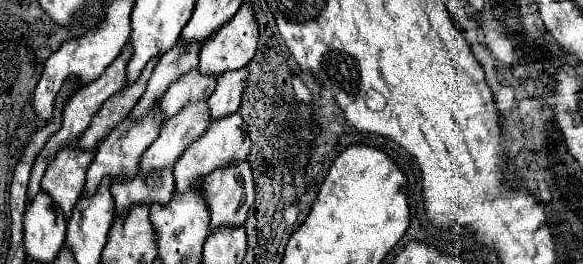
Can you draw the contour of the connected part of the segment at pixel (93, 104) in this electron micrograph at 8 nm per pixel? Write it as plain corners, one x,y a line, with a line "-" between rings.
125,44
123,52
113,60
113,64
111,64
97,80
93,80
93,84
89,84
89,88
79,88
79,90
67,100
67,104
65,104
65,108
63,108
63,124
61,124
61,128
47,140
45,148
39,152
39,156
37,156
35,164
33,164
31,180
29,180
29,190
27,190
27,198
29,198
29,200
35,198
37,192
41,190
39,184
41,184
43,172
45,172
49,160
57,154
57,150
61,150
63,146
67,146
67,144
71,144
73,140
77,140
77,138
87,130
87,126
89,126
93,114
101,108
101,104
103,104
109,96
113,96
113,94
117,94
121,88
125,88
125,60
129,60
129,52
133,52
133,50
129,48
129,44

